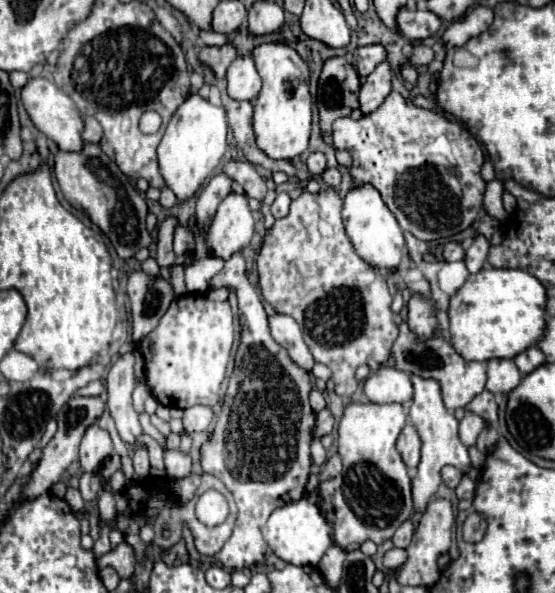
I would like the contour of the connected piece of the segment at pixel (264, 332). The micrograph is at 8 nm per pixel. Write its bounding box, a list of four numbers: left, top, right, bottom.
[200,252,314,570]

